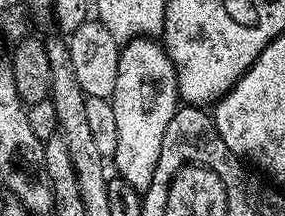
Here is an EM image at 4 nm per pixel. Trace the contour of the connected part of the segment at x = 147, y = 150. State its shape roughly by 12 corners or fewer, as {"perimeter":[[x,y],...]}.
{"perimeter":[[157,40],[118,54],[112,160],[146,191],[178,82]]}

